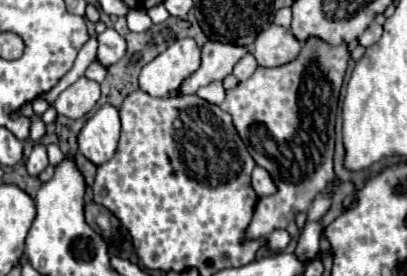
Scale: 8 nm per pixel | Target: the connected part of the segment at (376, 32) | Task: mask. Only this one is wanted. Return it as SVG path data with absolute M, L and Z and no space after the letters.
M372 23L366 31L364 31L364 35L360 37L360 45L364 45L364 47L370 47L370 45L374 45L380 37L382 37L382 25L378 25L378 23Z

